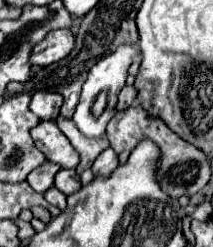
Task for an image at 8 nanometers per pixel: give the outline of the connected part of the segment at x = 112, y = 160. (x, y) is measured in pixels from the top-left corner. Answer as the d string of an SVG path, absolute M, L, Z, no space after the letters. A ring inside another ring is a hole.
M107 148L105 152L99 154L99 158L95 160L91 170L93 170L95 176L109 176L117 166L119 166L119 160L117 160L115 152L111 148Z

